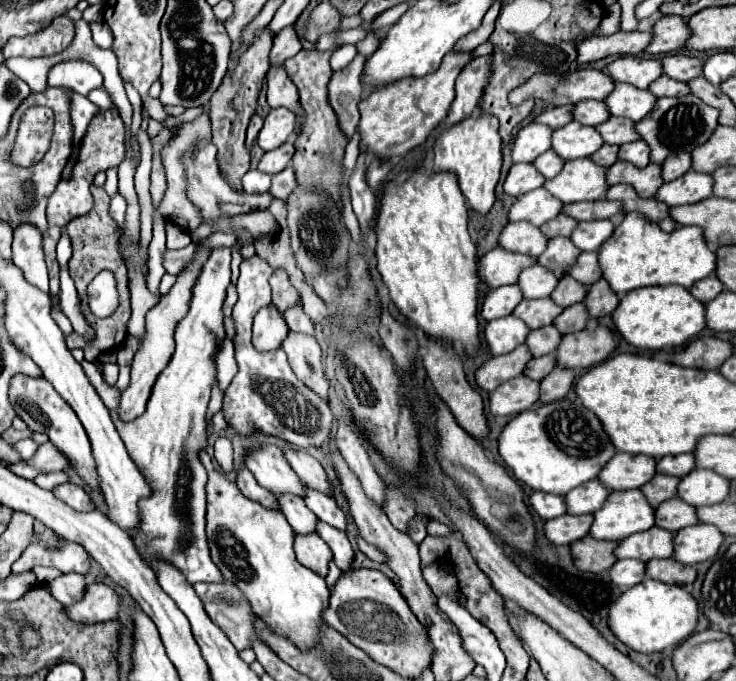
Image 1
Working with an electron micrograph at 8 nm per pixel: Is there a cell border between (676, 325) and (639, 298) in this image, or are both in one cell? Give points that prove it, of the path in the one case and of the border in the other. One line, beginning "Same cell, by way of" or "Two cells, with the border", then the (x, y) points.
Same cell, by way of (666, 313)

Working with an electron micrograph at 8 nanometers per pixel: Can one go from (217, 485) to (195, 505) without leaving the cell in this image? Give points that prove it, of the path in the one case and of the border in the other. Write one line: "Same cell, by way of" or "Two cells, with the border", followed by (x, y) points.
Two cells, with the border (206, 450), (200, 455), (202, 465), (207, 471), (207, 485), (205, 486), (207, 493), (205, 536), (207, 536), (212, 561), (225, 579)

